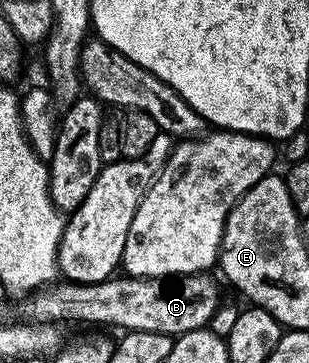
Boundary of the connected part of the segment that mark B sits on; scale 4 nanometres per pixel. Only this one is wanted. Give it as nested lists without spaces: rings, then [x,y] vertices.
[[[193,273],[187,277],[173,279],[151,279],[149,277],[128,277],[115,275],[95,285],[76,285],[73,283],[51,284],[43,287],[33,295],[25,298],[22,305],[22,313],[27,322],[36,323],[63,323],[62,321],[91,321],[94,325],[115,325],[118,331],[156,331],[157,333],[169,333],[181,335],[209,326],[212,315],[218,310],[220,298],[218,298],[218,285],[206,273]]]

